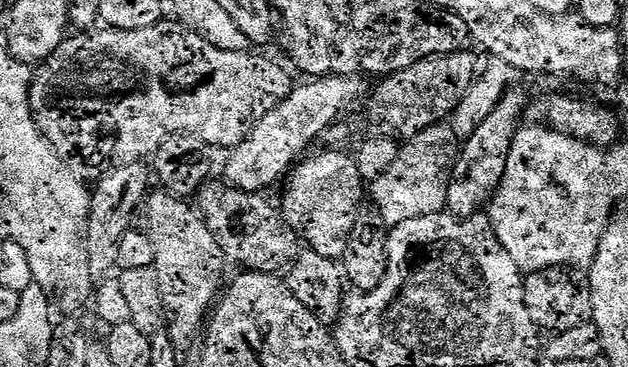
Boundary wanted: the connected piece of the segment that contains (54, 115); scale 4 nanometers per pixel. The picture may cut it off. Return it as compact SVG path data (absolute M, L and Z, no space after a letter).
M167 18L158 24L128 32L123 29L99 26L94 30L80 31L83 32L80 36L68 35L63 43L53 50L51 56L34 69L31 77L31 113L37 122L37 130L41 130L41 134L51 143L53 150L57 150L59 157L78 174L80 180L97 182L102 176L121 166L146 161L158 148L160 142L170 136L190 134L210 144L212 149L232 150L292 91L293 81L291 82L290 74L277 61L270 60L267 56L254 56L254 51L251 50L246 52L221 50L205 38L198 36L193 29L187 28L174 19L171 20Z

